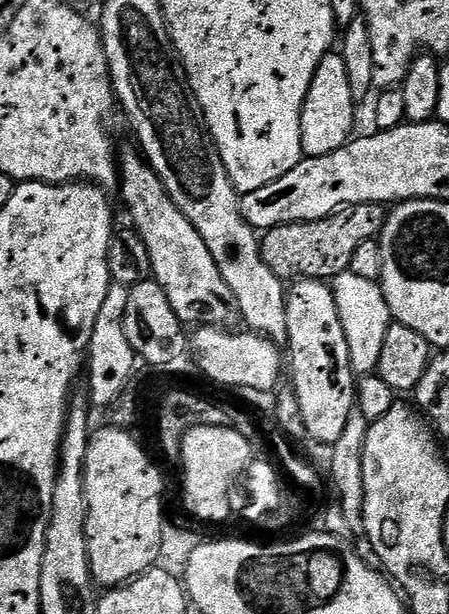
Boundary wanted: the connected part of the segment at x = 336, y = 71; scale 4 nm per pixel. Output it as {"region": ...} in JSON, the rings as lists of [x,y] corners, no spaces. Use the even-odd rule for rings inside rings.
{"region":[[[331,50],[321,59],[310,80],[307,96],[301,111],[301,150],[305,156],[331,154],[349,143],[354,135],[353,123],[357,120],[357,108],[351,94],[351,81],[347,79],[347,62],[340,51]]]}

